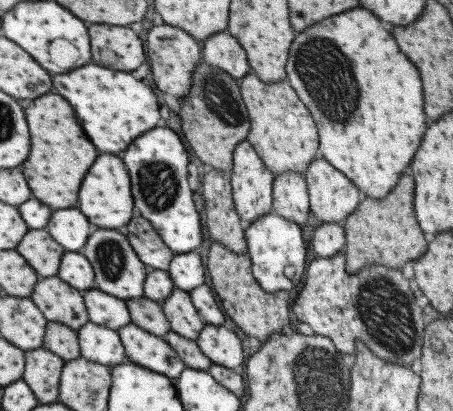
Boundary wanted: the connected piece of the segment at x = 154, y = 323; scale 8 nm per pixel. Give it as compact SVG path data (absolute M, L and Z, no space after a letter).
M139 297L139 299L133 298L124 302L129 312L130 322L141 327L143 331L151 335L163 335L169 331L169 323L156 301Z

